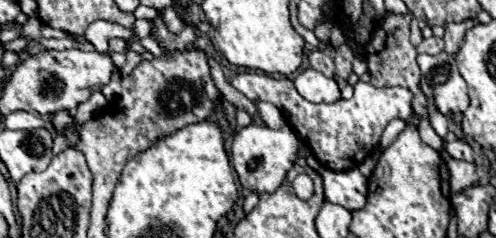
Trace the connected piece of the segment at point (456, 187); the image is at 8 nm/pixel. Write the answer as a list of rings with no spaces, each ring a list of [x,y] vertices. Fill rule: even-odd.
[[[450,159],[447,163],[448,169],[450,169],[450,189],[452,193],[460,193],[464,191],[466,187],[472,187],[478,183],[480,179],[480,169],[476,163],[464,163],[464,161],[458,161],[458,159]]]

